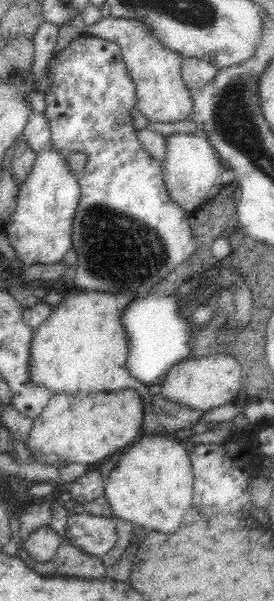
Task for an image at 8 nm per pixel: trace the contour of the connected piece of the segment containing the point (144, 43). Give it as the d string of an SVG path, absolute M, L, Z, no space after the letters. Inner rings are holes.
M103 17L97 24L86 26L85 33L115 42L123 51L126 67L136 84L137 106L151 122L179 122L190 119L193 93L183 83L181 67L185 58L171 51L154 36L144 22L135 19Z

